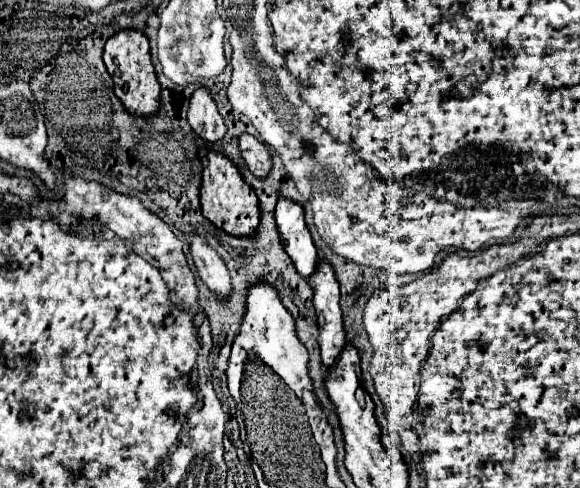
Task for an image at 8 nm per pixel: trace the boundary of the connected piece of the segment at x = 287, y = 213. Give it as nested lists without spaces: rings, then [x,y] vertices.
[[[279,198],[275,208],[275,220],[281,234],[285,252],[291,256],[297,272],[303,278],[309,278],[319,262],[317,248],[311,240],[311,234],[303,220],[303,208],[287,198]]]

